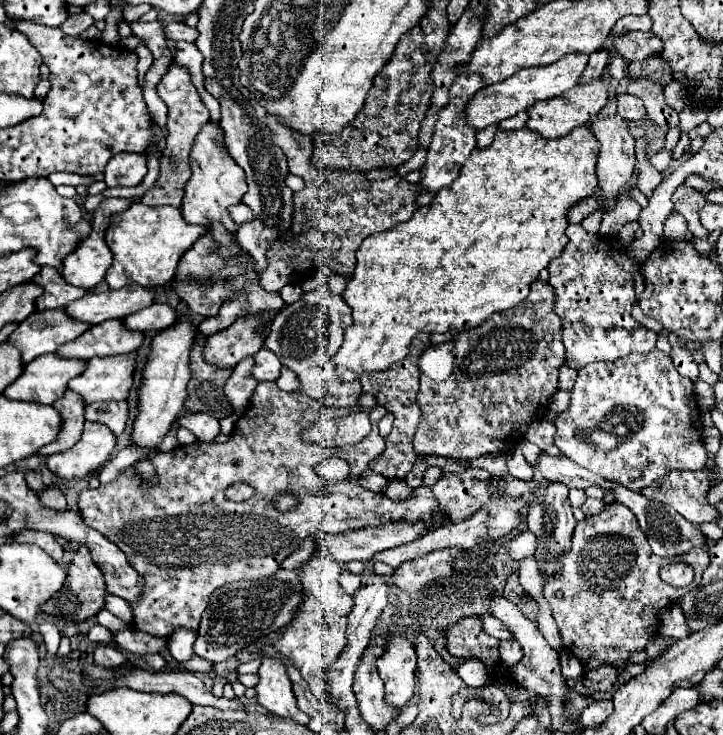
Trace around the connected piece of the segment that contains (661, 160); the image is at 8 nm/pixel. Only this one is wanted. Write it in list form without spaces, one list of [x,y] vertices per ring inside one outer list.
[[[662,149],[660,152],[655,154],[649,159],[649,162],[655,167],[659,172],[665,171],[672,161],[672,152]]]

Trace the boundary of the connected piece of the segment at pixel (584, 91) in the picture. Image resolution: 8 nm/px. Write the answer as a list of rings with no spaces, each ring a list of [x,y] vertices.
[[[593,80],[591,84],[577,84],[571,90],[567,90],[565,94],[551,98],[547,102],[535,102],[535,106],[531,106],[529,110],[529,122],[527,128],[539,132],[543,138],[561,138],[567,136],[573,128],[587,124],[587,120],[597,114],[607,102],[609,102],[609,80]]]

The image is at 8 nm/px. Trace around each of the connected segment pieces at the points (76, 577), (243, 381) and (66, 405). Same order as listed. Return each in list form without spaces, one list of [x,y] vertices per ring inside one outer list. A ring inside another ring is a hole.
[[[79,546],[71,564],[69,564],[69,576],[61,588],[61,592],[53,598],[49,598],[43,606],[41,612],[65,618],[69,622],[83,622],[93,618],[101,608],[105,606],[105,580],[99,570],[99,566],[91,560],[91,554],[87,552],[87,546]]]
[[[253,356],[243,358],[243,362],[239,362],[239,366],[233,368],[227,384],[225,384],[225,396],[229,398],[229,402],[233,404],[233,408],[237,412],[243,412],[245,406],[251,400],[251,394],[255,390],[255,386],[259,384],[253,376],[251,376],[251,368],[253,368]]]
[[[67,390],[65,396],[59,398],[53,406],[63,414],[63,428],[61,428],[59,438],[53,444],[43,446],[39,450],[39,454],[45,454],[45,456],[51,456],[55,452],[63,452],[75,446],[75,442],[79,442],[81,438],[83,422],[85,422],[85,402],[73,390]]]

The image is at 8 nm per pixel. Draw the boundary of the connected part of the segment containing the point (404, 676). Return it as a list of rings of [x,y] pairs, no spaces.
[[[389,634],[385,654],[377,660],[379,676],[385,684],[385,700],[395,710],[395,718],[413,698],[417,656],[407,638]]]

